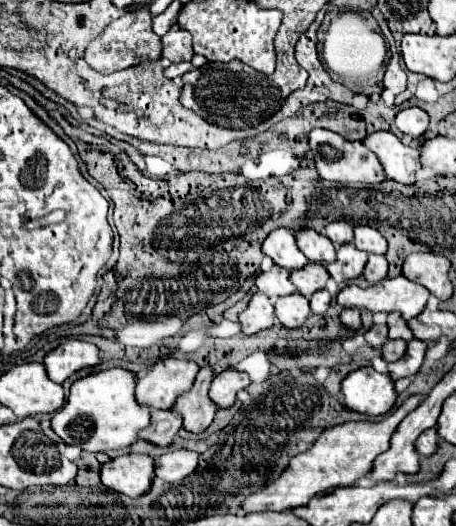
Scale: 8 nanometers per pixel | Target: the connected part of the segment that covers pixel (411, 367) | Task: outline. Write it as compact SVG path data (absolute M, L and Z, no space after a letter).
M412 339L408 341L408 347L406 347L406 355L394 363L388 363L388 371L394 379L400 379L400 377L408 377L408 375L414 375L422 361L424 361L424 353L426 353L426 343L418 341L418 339Z

